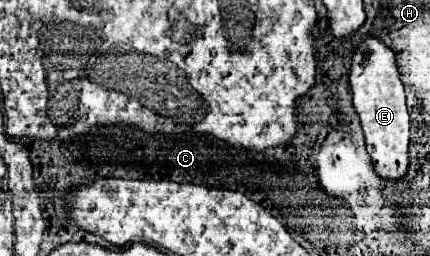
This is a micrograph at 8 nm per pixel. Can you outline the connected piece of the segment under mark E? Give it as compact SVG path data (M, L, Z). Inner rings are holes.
M365 36L353 52L349 84L353 92L353 106L359 114L365 144L381 178L399 180L407 172L409 164L409 112L405 106L405 90L401 74L397 70L397 60L393 48L383 44L375 36ZM363 48L369 52L367 62L363 62Z

